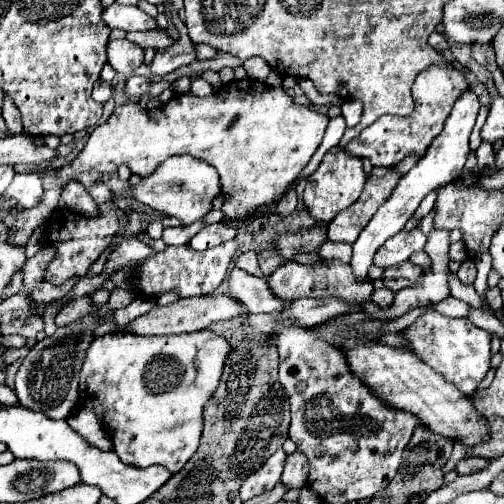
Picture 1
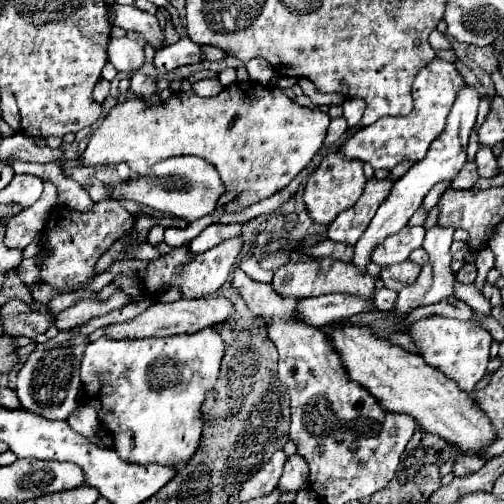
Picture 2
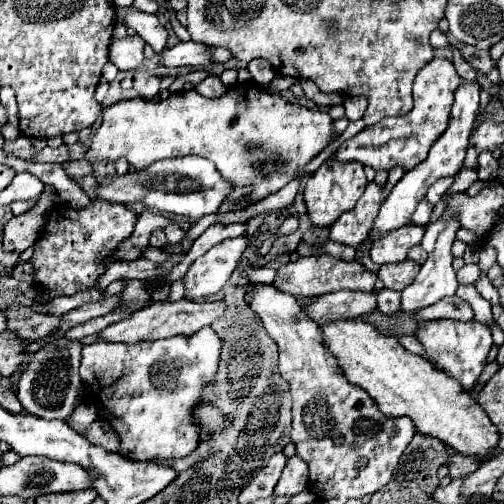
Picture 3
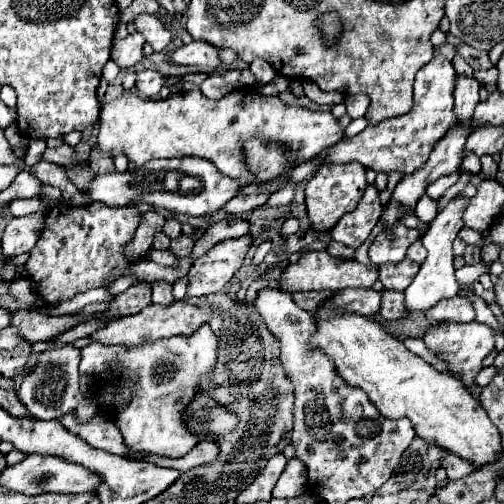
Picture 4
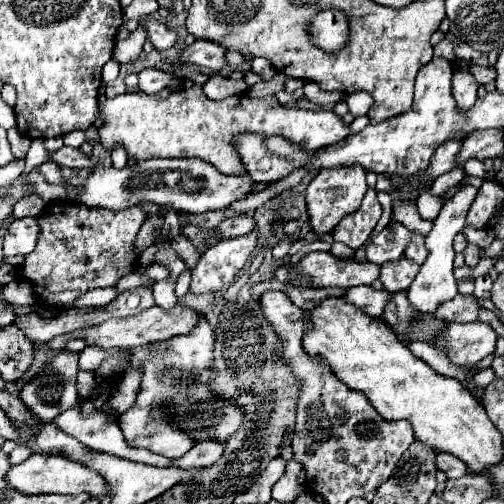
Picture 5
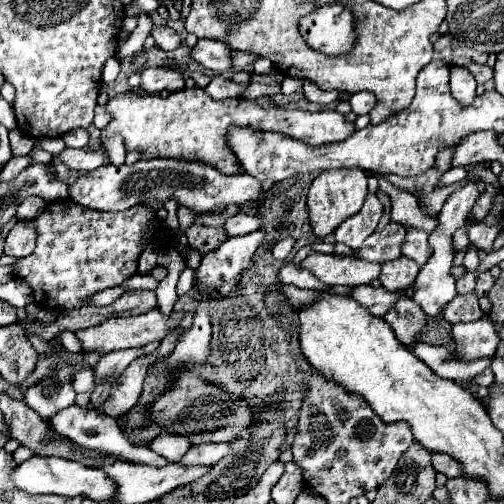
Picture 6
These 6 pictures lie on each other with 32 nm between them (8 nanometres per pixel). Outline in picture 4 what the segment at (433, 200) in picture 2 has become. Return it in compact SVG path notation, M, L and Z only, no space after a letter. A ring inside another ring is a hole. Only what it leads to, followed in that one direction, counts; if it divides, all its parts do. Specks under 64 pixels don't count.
M454 172L452 176L440 176L440 180L436 180L436 182L432 182L432 184L428 186L428 194L434 194L434 196L440 198L450 186L454 186L454 184L458 182L460 174L462 174L462 172Z

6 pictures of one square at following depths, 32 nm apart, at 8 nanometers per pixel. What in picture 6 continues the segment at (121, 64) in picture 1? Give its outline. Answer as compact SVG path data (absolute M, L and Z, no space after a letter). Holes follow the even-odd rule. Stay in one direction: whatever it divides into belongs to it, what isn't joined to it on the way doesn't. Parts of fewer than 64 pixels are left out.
M140 14L140 16L138 16L138 26L136 26L136 30L130 34L130 38L128 38L126 42L118 44L118 54L116 54L116 56L118 56L120 60L126 60L126 58L134 58L138 52L142 52L144 40L148 38L150 30L152 30L152 20L150 20L150 16L148 16L148 14Z

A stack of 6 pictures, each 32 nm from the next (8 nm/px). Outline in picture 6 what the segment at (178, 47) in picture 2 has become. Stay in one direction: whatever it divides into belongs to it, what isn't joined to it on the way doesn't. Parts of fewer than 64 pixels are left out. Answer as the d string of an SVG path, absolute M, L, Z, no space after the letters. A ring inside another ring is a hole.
M198 40L198 44L190 50L192 58L200 62L204 68L222 74L232 68L232 48L220 40Z

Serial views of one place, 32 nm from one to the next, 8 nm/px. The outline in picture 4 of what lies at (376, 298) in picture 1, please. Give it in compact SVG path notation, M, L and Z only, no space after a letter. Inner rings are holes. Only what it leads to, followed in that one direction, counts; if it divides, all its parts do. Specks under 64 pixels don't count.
M384 290L382 292L382 312L380 312L380 316L390 320L390 322L408 316L408 310L404 308L404 292Z

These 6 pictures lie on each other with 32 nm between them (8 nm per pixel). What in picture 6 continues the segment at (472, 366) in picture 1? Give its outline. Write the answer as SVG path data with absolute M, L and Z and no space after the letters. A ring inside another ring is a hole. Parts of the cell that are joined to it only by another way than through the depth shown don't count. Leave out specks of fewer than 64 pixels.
M486 318L476 322L458 322L452 326L452 340L458 350L458 360L478 360L492 358L498 350L500 336L494 324Z

